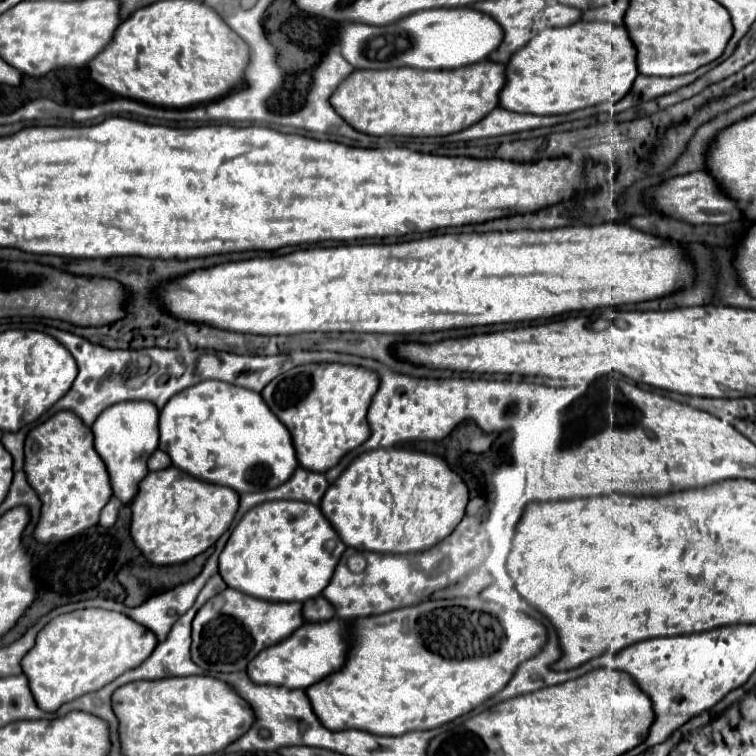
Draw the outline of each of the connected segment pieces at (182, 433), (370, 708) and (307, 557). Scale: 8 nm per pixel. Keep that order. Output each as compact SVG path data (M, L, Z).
M203 380L175 394L161 410L159 430L161 430L159 448L171 456L173 466L181 468L183 472L199 480L229 486L239 494L271 490L283 484L285 480L289 480L291 472L295 472L295 468L299 466L295 458L293 440L287 428L267 408L261 394L241 388L241 386L221 382L221 380Z
M513 592L513 596L503 602L487 602L481 598L421 602L411 608L385 612L383 616L355 620L349 636L353 648L345 666L307 688L313 710L329 730L357 728L379 736L399 736L411 730L433 730L453 722L501 692L517 666L541 652L547 642L547 628L531 618L525 600Z
M271 500L251 508L233 528L219 556L219 574L229 588L255 598L305 602L319 596L329 584L345 548L319 506L299 500Z

